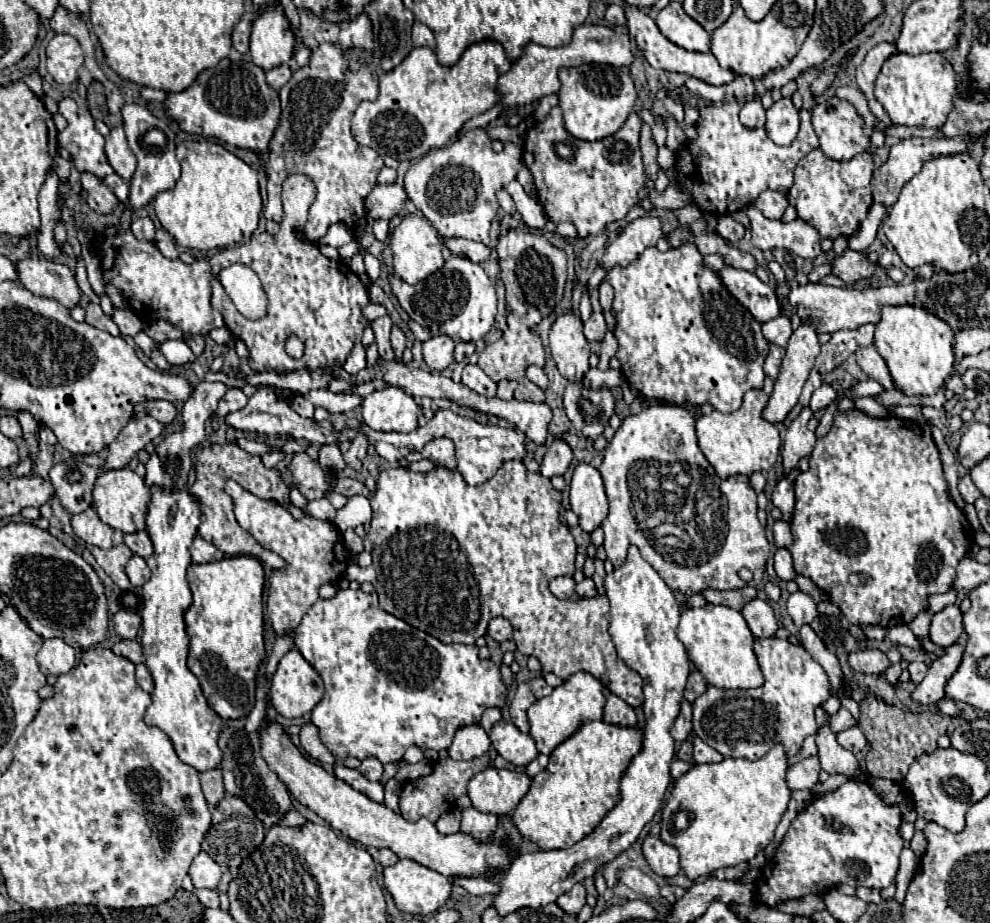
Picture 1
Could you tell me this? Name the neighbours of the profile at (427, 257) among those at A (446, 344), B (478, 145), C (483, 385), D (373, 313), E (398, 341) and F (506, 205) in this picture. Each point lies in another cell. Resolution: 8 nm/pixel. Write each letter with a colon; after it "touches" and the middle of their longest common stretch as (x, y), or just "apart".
A: apart
B: touches (432, 226)
C: apart
D: apart
E: apart
F: apart

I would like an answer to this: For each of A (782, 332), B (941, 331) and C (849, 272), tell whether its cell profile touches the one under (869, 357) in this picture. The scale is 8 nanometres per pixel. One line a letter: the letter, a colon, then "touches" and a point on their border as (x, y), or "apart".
A: apart
B: touches (886, 365)
C: apart

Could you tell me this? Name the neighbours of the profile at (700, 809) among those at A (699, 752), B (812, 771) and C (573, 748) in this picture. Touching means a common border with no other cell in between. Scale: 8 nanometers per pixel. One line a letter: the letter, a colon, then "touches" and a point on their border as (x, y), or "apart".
A: touches (709, 762)
B: touches (786, 781)
C: apart

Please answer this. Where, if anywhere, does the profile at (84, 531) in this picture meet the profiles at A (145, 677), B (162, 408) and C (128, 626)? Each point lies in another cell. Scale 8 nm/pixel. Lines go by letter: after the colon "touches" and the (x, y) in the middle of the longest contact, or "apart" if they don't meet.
A: apart
B: apart
C: apart

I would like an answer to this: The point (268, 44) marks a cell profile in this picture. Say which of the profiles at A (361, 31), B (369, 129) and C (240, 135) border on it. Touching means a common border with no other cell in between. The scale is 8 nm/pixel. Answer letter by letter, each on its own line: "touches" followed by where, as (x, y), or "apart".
A: apart
B: apart
C: touches (258, 65)

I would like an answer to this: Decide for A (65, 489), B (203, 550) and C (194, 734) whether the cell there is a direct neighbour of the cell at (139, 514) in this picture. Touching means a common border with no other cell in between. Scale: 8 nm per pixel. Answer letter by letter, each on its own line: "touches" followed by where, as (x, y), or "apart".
A: touches (92, 489)
B: apart
C: touches (147, 507)

